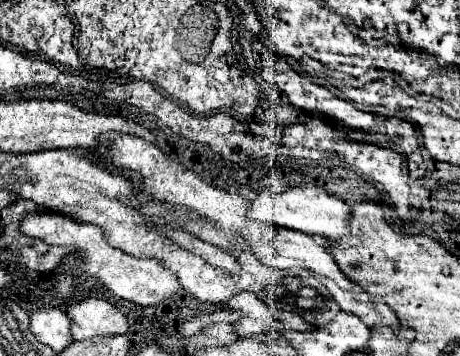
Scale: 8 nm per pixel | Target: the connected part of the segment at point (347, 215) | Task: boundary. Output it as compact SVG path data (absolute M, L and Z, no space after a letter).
M297 185L291 187L285 193L269 193L269 191L259 191L255 199L251 201L249 209L249 219L259 219L267 223L279 223L283 227L291 227L295 231L311 233L311 235L321 235L327 241L339 241L339 237L345 237L351 233L351 207L343 203L339 197L329 195L323 191L323 187L317 185Z

